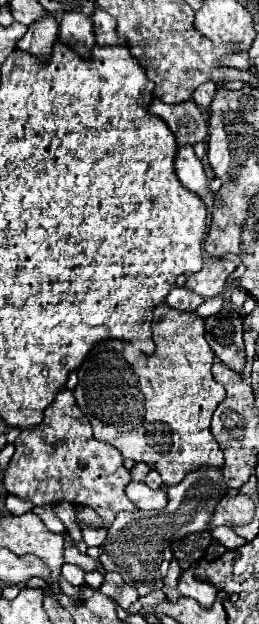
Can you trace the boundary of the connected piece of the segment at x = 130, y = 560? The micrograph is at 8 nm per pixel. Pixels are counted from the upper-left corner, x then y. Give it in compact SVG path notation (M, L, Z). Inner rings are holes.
M208 467L204 471L190 471L178 485L168 487L168 505L164 511L122 511L116 515L114 523L108 527L108 537L100 547L100 563L106 571L118 571L128 585L132 585L140 595L148 595L156 589L162 589L160 563L162 551L176 539L186 537L188 533L204 531L210 519L210 511L218 503L222 489L222 469Z

